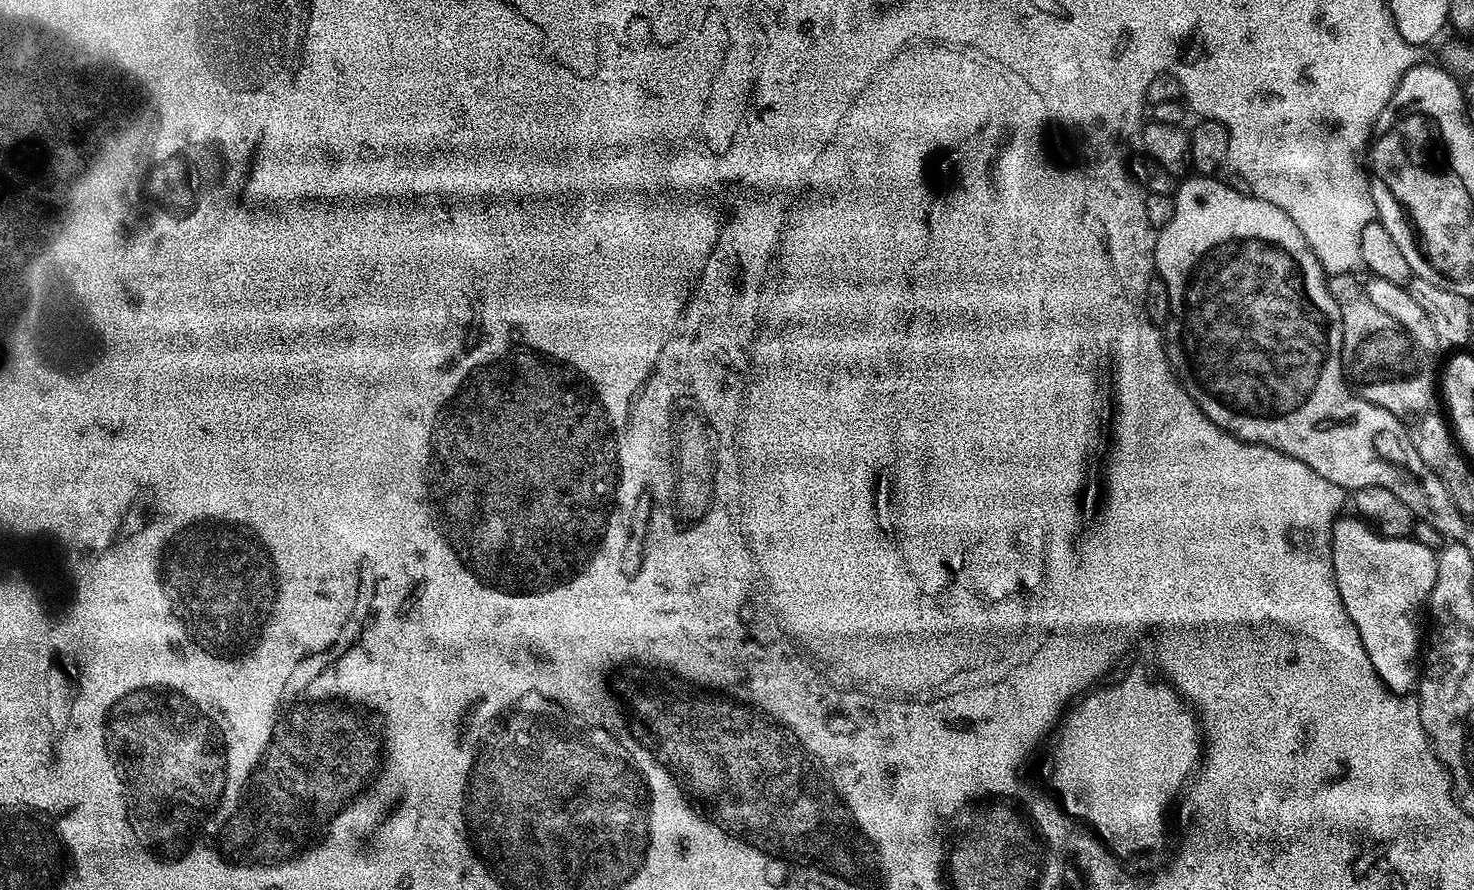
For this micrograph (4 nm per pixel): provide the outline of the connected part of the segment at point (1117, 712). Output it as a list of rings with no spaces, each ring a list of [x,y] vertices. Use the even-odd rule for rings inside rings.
[[[1128,676],[1125,680],[1102,689],[1101,692],[1092,693],[1065,718],[1064,736],[1056,740],[1056,765],[1052,768],[1052,780],[1056,783],[1061,798],[1064,799],[1065,810],[1072,816],[1081,816],[1114,851],[1144,852],[1147,848],[1159,846],[1160,839],[1164,836],[1164,811],[1167,810],[1168,803],[1179,794],[1180,787],[1187,782],[1188,775],[1191,774],[1199,756],[1200,732],[1192,728],[1192,716],[1188,713],[1187,706],[1176,697],[1175,690],[1167,688],[1164,684],[1155,684],[1144,676]]]

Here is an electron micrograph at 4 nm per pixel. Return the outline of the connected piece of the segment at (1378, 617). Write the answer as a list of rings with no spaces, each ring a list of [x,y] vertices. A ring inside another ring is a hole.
[[[1337,519],[1332,526],[1332,565],[1334,578],[1338,582],[1338,594],[1342,594],[1342,606],[1346,606],[1346,614],[1350,614],[1350,622],[1354,622],[1358,638],[1362,638],[1362,646],[1366,646],[1366,654],[1370,654],[1370,662],[1380,681],[1394,694],[1409,695],[1418,684],[1418,661],[1422,656],[1420,611],[1425,611],[1436,581],[1437,553],[1414,538],[1395,540],[1381,536],[1363,519],[1344,519]]]

